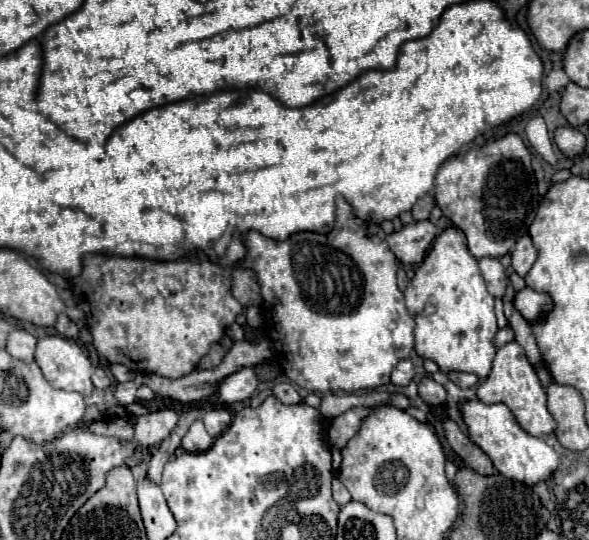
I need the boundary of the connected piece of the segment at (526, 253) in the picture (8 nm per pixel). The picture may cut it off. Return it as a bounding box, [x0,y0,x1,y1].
[511,235,537,277]

